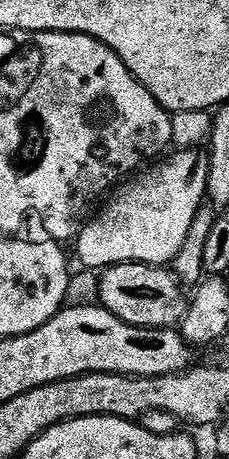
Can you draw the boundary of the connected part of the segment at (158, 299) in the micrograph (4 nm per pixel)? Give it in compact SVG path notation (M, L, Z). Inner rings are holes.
M121 262L118 266L102 269L100 274L101 282L99 278L95 286L96 297L100 305L119 320L132 326L167 330L176 327L185 317L187 294L174 277L172 269L138 262Z

